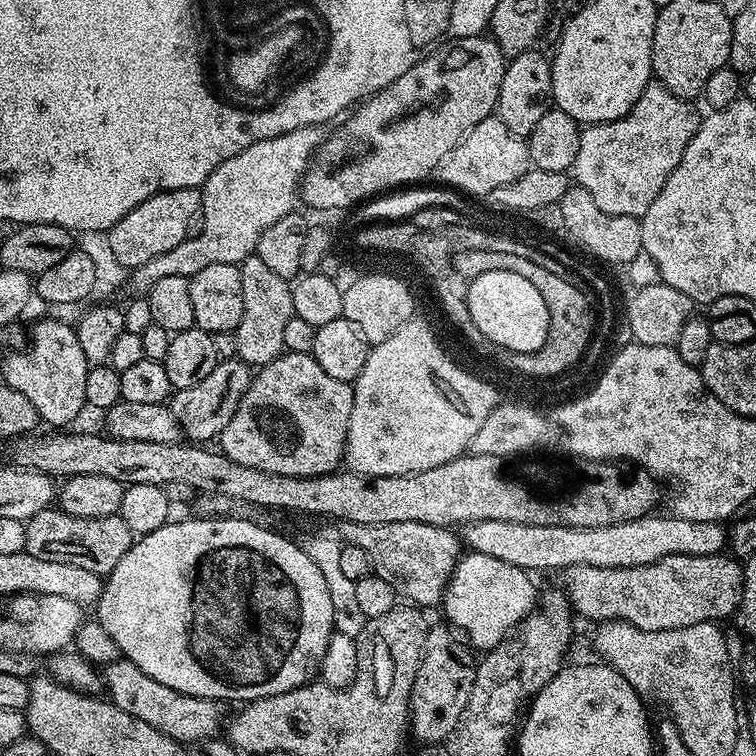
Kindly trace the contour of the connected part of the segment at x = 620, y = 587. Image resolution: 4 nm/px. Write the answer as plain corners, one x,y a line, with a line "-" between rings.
674,554
646,566
629,568
574,566
563,569
562,576
562,592
577,617
585,616
595,622
621,620
647,632
724,622
727,616
739,613
744,589
741,561
728,554

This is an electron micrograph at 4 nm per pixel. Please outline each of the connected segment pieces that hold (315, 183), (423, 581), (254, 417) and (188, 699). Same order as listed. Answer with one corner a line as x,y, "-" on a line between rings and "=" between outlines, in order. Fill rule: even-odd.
488,34
467,36
441,44
428,55
428,59
410,66
410,70
406,70
402,78
390,82
390,86
369,96
329,140
327,137
321,143
300,182
299,199
324,212
331,208
351,209
369,198
427,181
424,179
435,173
450,150
454,150
454,146
458,146
458,142
462,142
462,138
466,138
466,134
470,134
470,130
474,130
478,122
496,112
505,63
504,51
=
426,522
341,523
339,528
347,543
366,550
374,575
390,582
401,601
424,610
443,601
448,577
462,555
461,537
452,528
435,528
=
285,352
274,362
263,365
253,375
252,384
246,390
238,410
234,410
234,418
230,418
230,422
226,422
226,426
220,431
218,448
234,462
242,466
254,466
254,470
266,470
270,474
286,474
287,476
325,476
327,472
335,472
341,467
346,446
346,430
350,426
350,410
354,410
354,387
349,381
339,380
333,378
331,374
326,374
326,370
318,366
318,362
311,354
=
119,658
112,664
103,665
102,688
107,699
118,710
126,710
126,714
134,714
134,718
146,722
146,726
154,726
162,734
174,738
178,743
191,746
192,743
203,742
215,737
216,732
225,727
225,705
219,700
210,698
194,698
190,694
178,694
178,690
170,690
170,686
162,686
162,682
150,678
150,674
142,674
134,662

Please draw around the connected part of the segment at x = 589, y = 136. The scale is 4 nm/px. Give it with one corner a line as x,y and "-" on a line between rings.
649,82
634,106
622,118
581,127
578,158
570,172
575,183
588,191
590,198
606,214
642,217
654,198
666,186
666,178
682,162
690,138
698,130
701,117
683,96
675,96
659,82

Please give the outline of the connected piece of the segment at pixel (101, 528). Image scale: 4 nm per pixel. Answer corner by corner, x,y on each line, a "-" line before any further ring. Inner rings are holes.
53,506
34,514
26,521
26,546
24,551
46,562
66,562
70,566
82,566
82,570
94,570
94,574
107,577
122,562
122,558
134,543
134,533
119,514
106,518
78,518

